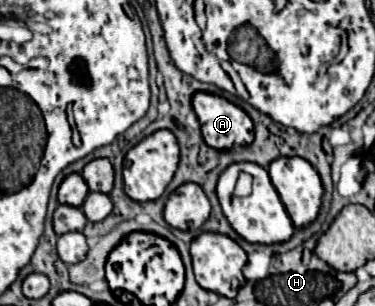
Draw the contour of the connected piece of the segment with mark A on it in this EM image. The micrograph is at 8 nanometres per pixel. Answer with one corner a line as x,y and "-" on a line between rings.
198,92
192,106
202,124
202,136
208,146
216,150
230,150
234,144
248,146
254,140
250,116
226,98

